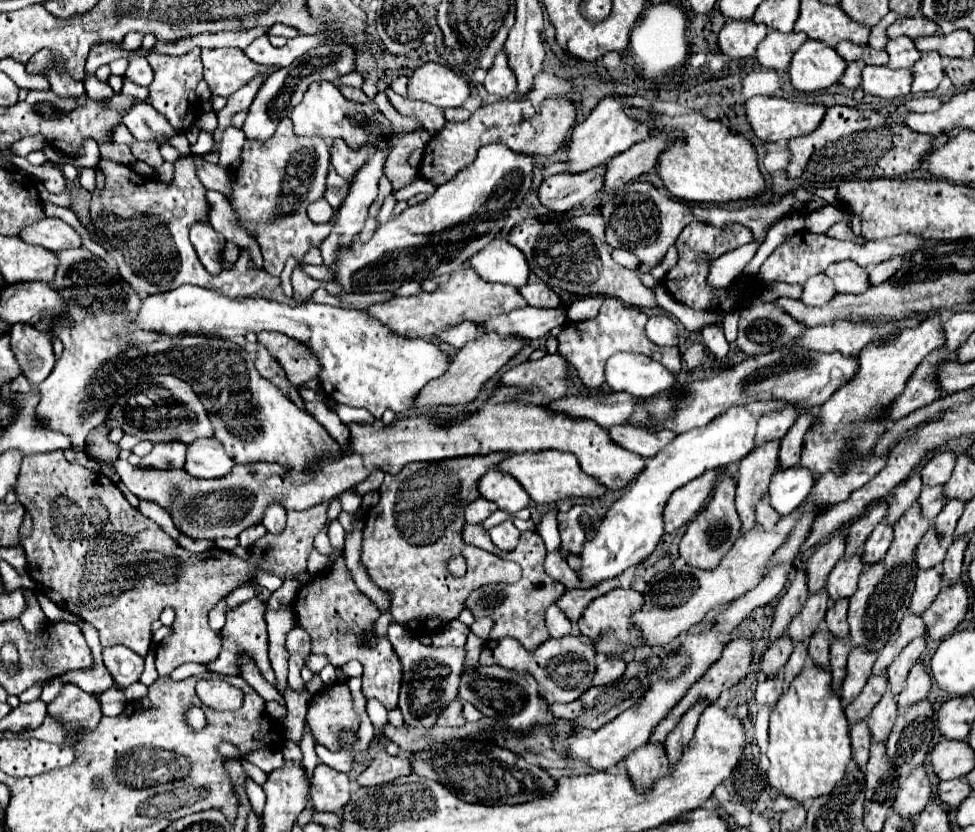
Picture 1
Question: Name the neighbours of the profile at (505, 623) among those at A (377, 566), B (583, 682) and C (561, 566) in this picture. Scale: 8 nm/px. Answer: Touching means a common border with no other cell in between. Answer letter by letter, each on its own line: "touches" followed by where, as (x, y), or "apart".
A: touches (493, 554)
B: touches (519, 642)
C: touches (549, 574)

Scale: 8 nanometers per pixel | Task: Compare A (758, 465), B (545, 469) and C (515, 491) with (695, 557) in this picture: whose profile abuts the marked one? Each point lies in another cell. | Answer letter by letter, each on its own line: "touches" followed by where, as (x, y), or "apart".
A: touches (736, 508)
B: apart
C: apart

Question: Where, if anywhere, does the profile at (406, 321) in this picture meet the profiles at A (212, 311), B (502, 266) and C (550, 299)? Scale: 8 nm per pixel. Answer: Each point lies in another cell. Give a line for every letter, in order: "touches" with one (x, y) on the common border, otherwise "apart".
A: touches (390, 330)
B: touches (492, 282)
C: touches (523, 298)

